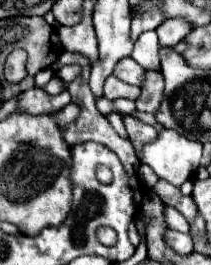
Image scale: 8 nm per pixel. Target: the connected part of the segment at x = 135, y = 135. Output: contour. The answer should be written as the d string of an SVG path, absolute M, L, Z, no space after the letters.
M121 114L121 116L125 120L125 128L129 132L129 140L133 142L135 151L140 156L142 148L147 146L149 142L153 142L153 138L157 138L157 130L153 126L147 126L147 124L139 122L137 118L133 118L129 114Z

